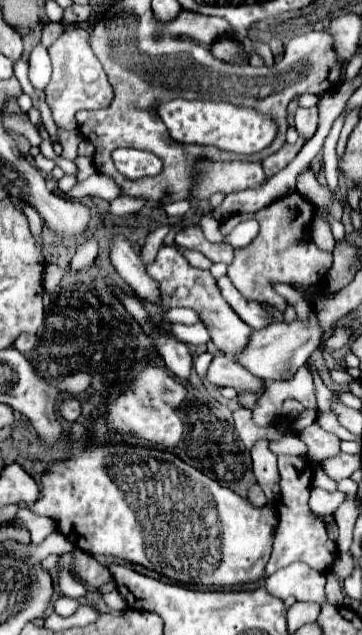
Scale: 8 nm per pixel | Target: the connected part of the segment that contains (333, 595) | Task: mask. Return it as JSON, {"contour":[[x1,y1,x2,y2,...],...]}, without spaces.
{"contour":[[328,574,328,584,326,584,326,600,328,600,328,604,342,606,344,594,342,594,342,588,340,588,340,582,338,582,338,576,336,576,336,574]]}

